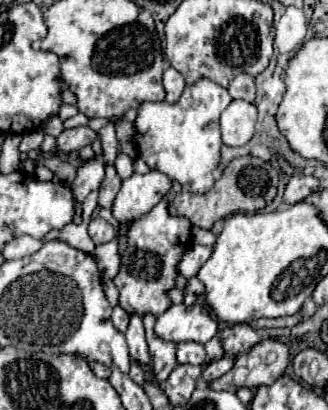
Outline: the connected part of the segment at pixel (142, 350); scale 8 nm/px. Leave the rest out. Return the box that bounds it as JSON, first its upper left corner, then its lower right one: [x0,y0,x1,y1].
[124,315,150,363]

